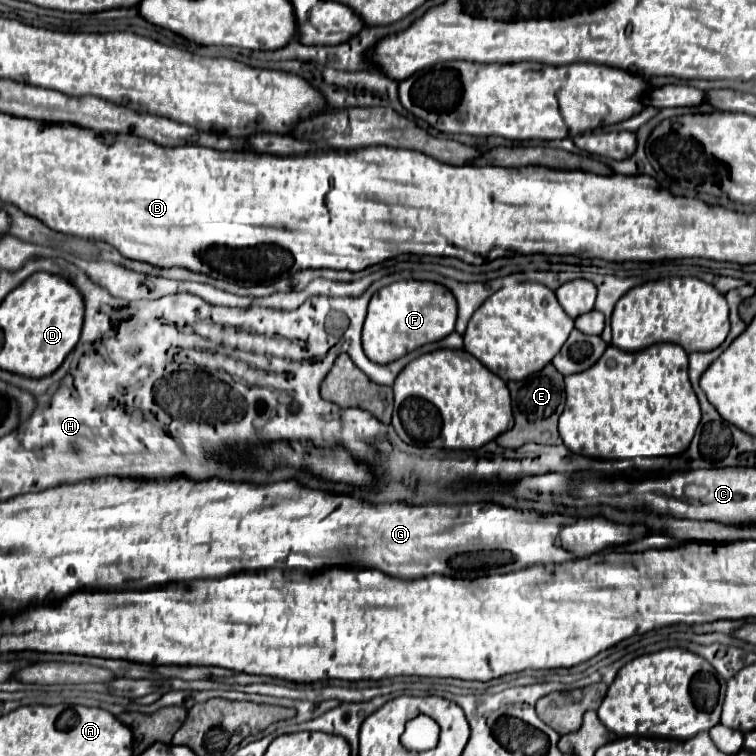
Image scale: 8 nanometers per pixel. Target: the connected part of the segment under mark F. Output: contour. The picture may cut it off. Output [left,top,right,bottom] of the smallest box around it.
[363,280,457,364]

